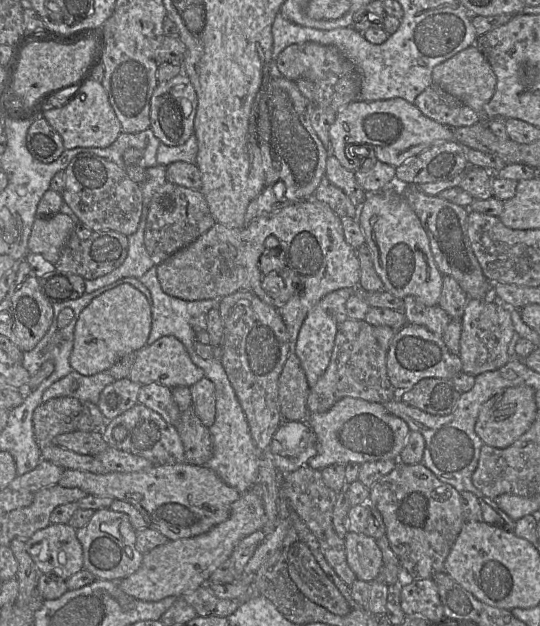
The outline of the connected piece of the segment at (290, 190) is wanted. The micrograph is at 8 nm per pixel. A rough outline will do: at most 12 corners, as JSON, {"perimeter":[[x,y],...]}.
{"perimeter":[[264,78],[249,115],[265,186],[312,198],[330,153],[295,81]]}

